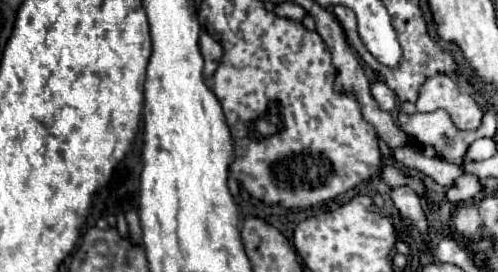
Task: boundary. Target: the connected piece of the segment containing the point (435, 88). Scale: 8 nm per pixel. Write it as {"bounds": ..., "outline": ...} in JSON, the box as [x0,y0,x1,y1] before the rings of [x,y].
{"bounds":[416,76,482,130],"outline":[[[434,76],[426,80],[422,84],[416,108],[418,112],[434,112],[444,108],[454,126],[460,130],[474,130],[482,120],[482,110],[474,98],[462,92],[448,76]]]}

